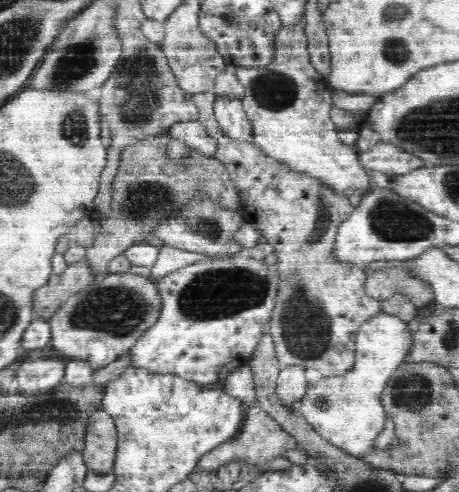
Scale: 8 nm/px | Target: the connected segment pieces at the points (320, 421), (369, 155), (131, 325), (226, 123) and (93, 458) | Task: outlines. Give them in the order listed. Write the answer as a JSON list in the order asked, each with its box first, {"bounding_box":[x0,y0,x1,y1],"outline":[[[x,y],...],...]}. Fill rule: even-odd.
[{"bounding_box":[300,312,411,457],"outline":[[[378,312],[364,320],[355,336],[354,368],[346,376],[313,376],[300,402],[303,417],[334,446],[355,457],[368,452],[388,419],[380,394],[411,348],[410,329],[398,317]]]},{"bounding_box":[359,141,425,175],"outline":[[[382,141],[369,151],[359,152],[359,161],[364,168],[385,175],[403,175],[425,165],[417,156]]]},{"bounding_box":[49,272,164,385],"outline":[[[106,272],[105,278],[102,278],[100,281],[96,281],[93,284],[84,287],[80,292],[77,292],[75,295],[72,295],[70,298],[50,319],[49,323],[51,324],[52,329],[52,340],[53,348],[59,351],[58,356],[68,357],[69,359],[74,358],[85,358],[86,360],[91,360],[92,366],[94,369],[98,369],[96,374],[94,374],[93,382],[107,385],[108,382],[114,381],[116,378],[120,377],[120,374],[129,368],[133,364],[133,354],[131,349],[134,348],[135,344],[142,338],[149,328],[152,328],[160,316],[164,312],[164,301],[162,301],[162,295],[158,286],[157,280],[154,280],[150,277],[140,276],[140,274],[132,274],[132,272],[122,272],[122,274],[110,274]]]},{"bounding_box":[215,99,254,144],"outline":[[[220,99],[215,102],[215,115],[228,138],[253,144],[254,127],[241,100]]]},{"bounding_box":[83,408,117,472],"outline":[[[103,408],[88,416],[83,457],[86,466],[96,472],[112,471],[117,448],[117,428],[114,419]]]}]

